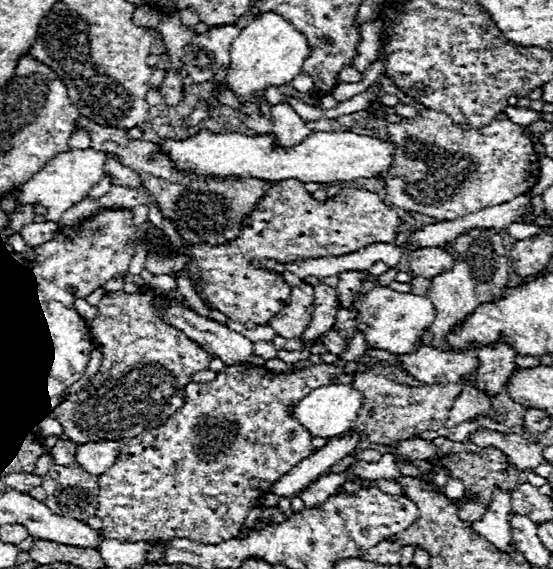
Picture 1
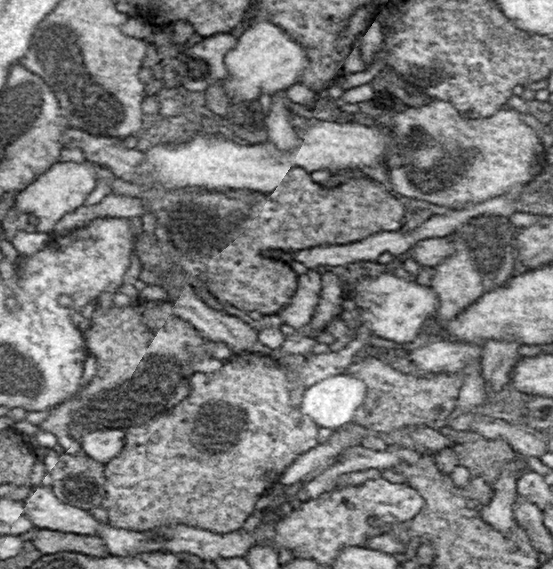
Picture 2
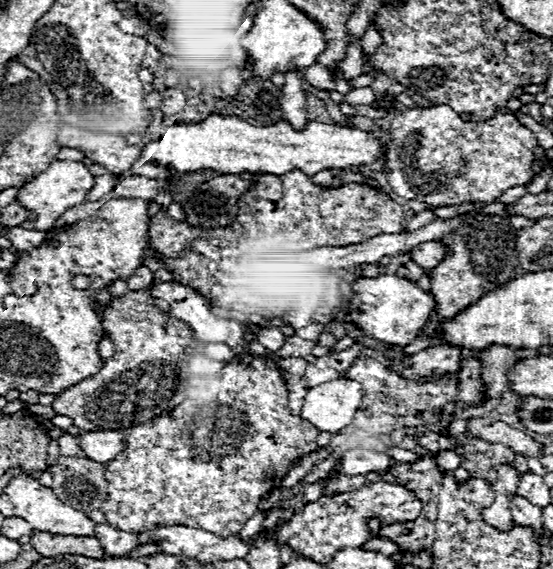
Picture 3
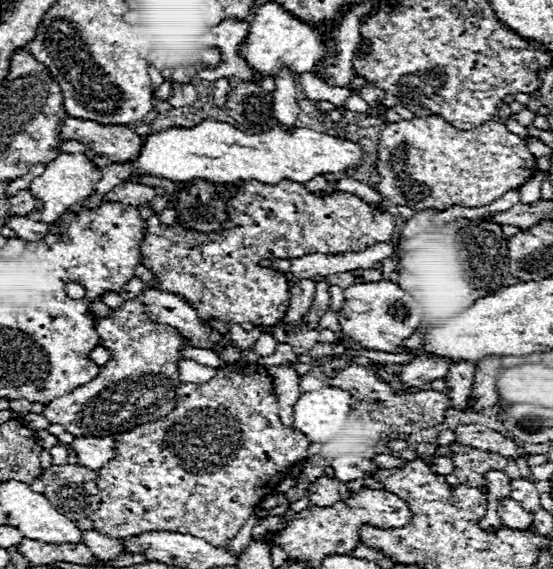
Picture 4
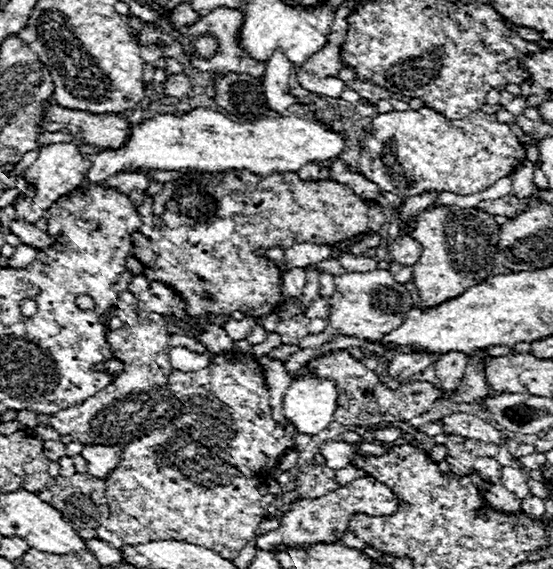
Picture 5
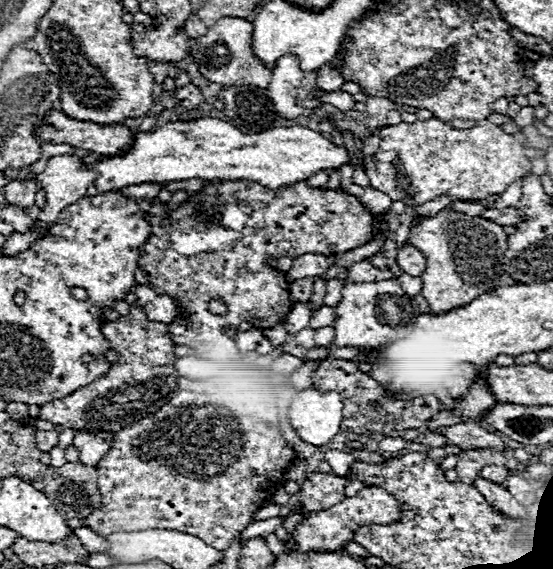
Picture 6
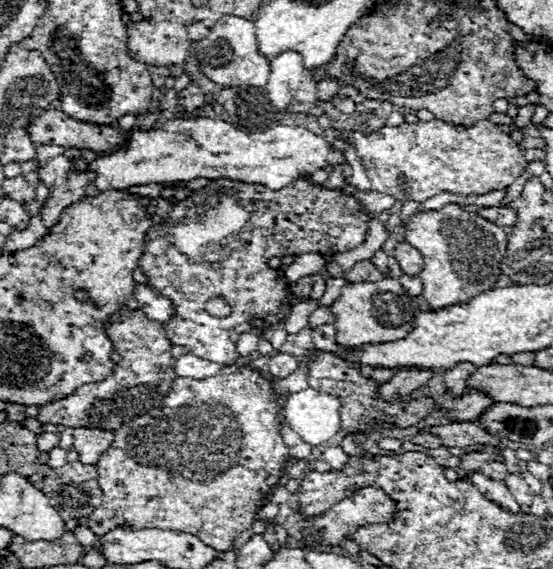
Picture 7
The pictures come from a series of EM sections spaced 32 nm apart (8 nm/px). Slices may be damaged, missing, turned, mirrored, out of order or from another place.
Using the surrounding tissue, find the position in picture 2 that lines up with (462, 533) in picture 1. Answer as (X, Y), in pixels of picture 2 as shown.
(469, 522)

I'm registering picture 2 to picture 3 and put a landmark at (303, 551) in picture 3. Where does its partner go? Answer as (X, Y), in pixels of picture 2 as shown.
(302, 548)

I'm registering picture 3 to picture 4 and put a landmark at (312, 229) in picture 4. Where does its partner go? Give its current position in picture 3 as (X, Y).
(320, 221)

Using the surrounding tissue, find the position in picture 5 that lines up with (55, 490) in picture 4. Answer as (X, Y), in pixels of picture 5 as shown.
(63, 500)

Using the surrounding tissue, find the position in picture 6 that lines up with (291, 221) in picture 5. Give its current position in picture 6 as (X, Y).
(299, 231)

